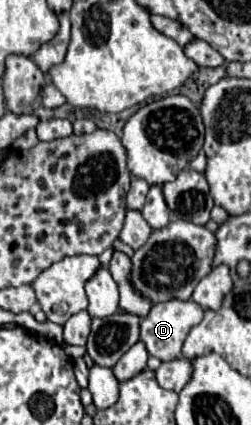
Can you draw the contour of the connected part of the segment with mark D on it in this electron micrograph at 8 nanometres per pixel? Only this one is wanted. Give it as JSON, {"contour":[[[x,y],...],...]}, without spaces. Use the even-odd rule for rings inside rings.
{"contour":[[[171,299],[157,303],[151,313],[141,321],[141,339],[149,355],[171,361],[181,357],[181,345],[191,331],[203,319],[203,309],[193,301]]]}

